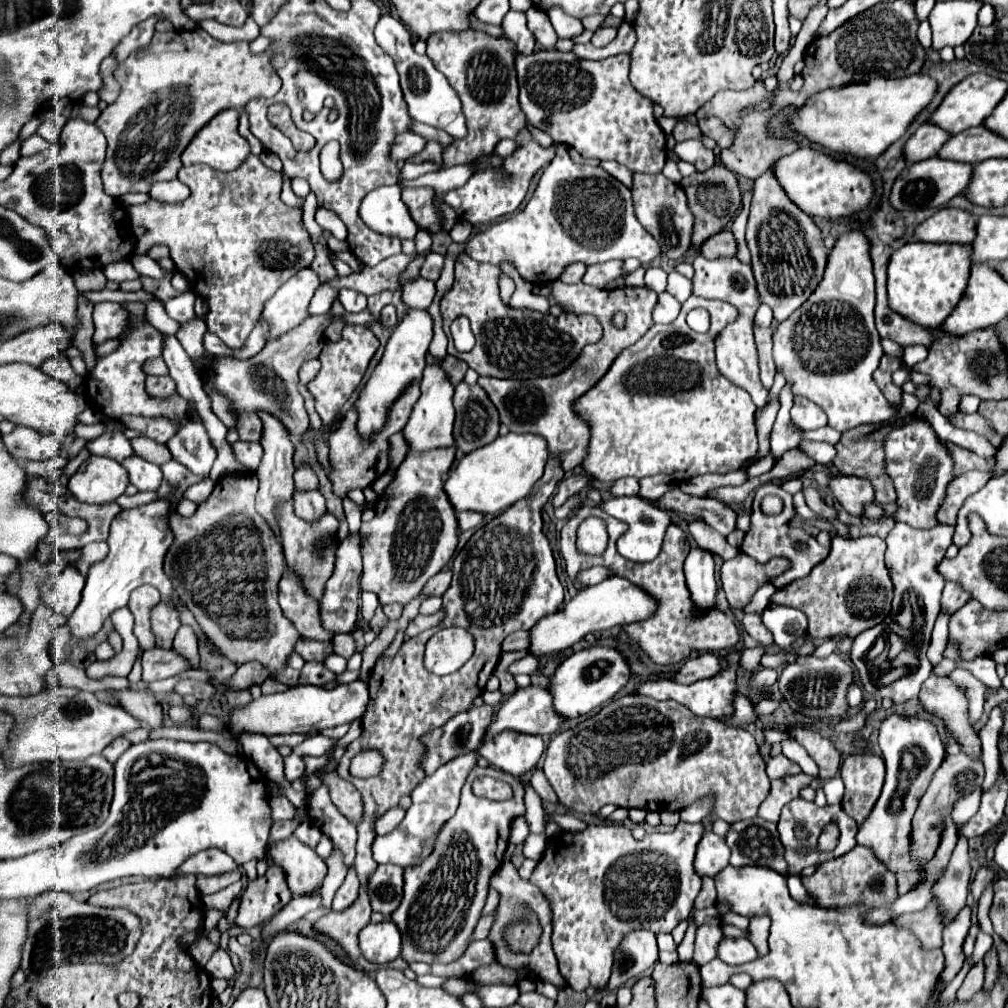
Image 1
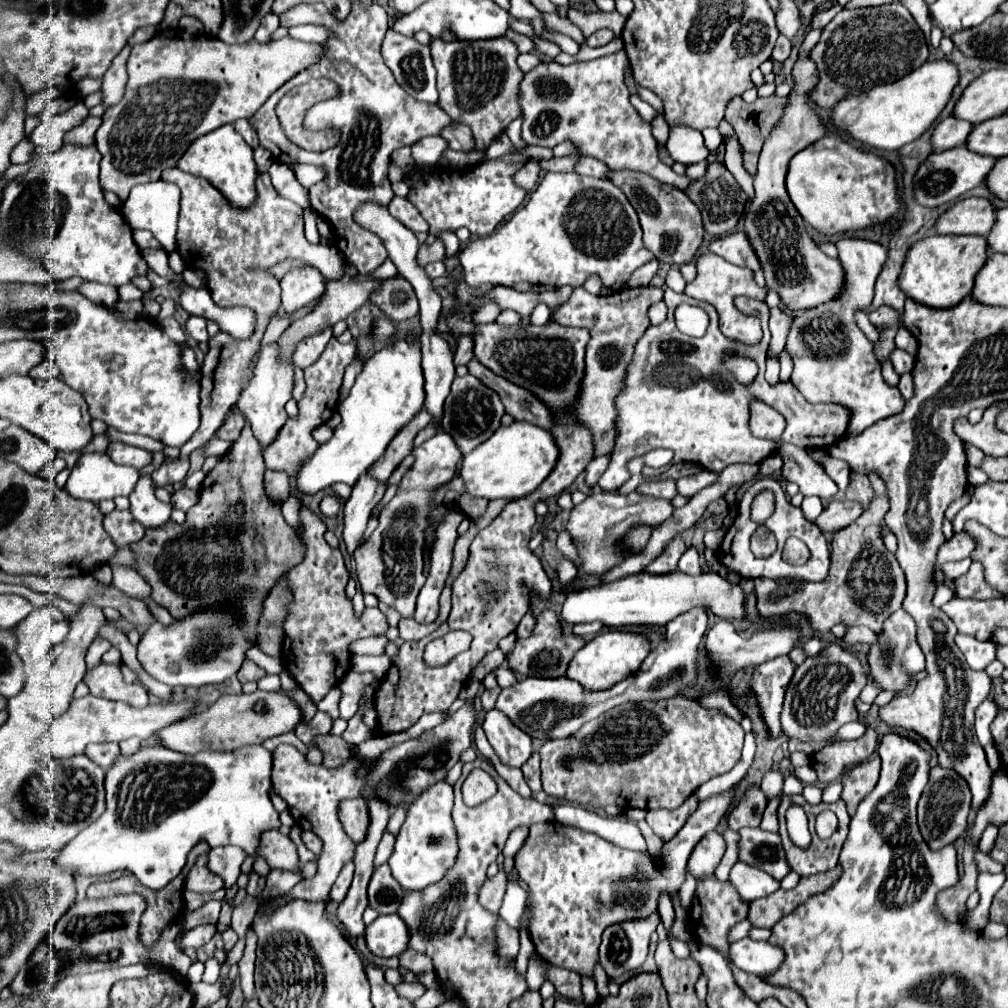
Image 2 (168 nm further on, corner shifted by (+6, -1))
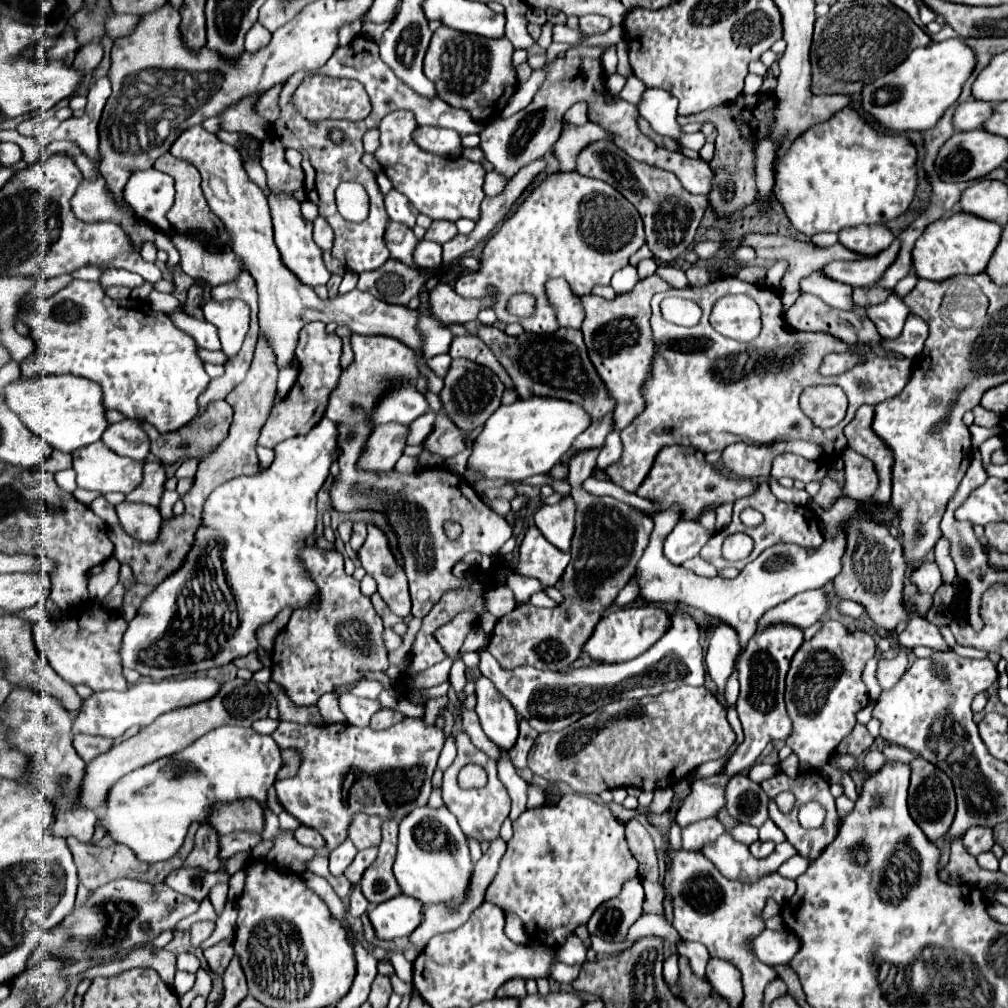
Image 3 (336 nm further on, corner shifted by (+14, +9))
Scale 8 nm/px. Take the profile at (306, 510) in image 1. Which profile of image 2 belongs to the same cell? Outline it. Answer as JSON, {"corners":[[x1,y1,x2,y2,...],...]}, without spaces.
{"corners":[[302,510,300,520,304,524,302,540,306,544,306,556,290,570,286,578,294,592,294,602,284,624,284,646,280,660,296,684,312,698,314,704,318,704,330,692,330,688,338,686,348,674,350,644,372,634,384,634,388,630,388,622,378,608,364,610,360,616,354,614,352,600,346,596,348,570,342,552,326,544,326,526,320,516,310,510]]}

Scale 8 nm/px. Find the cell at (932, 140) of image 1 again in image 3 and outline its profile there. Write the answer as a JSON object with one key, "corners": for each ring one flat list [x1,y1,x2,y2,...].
{"corners":[[970,100,970,102,956,106,956,112,952,116,952,126,956,128,956,132,976,130,984,124,984,120,990,118,990,114,992,114,992,104]]}

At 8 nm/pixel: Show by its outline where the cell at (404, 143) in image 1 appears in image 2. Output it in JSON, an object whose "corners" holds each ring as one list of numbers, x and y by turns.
{"corners":[[426,136,424,140,418,140,412,146,412,158,416,164,438,164,442,160,444,150,448,148,448,142,440,136]]}

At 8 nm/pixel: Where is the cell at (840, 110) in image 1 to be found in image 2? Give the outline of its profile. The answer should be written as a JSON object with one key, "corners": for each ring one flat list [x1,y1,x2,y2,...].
{"corners":[[938,58,924,62,920,68,892,84,876,86,868,94,842,98,832,110,834,124,876,150,898,150,900,146,918,140,938,120,958,80,960,74,952,60]]}

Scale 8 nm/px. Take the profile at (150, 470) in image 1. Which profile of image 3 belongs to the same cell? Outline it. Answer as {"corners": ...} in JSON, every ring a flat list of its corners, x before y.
{"corners":[[120,502,116,506,118,518,122,528,132,534,134,538,142,542,154,542,156,534,160,530,160,510,156,506,148,504,132,504,132,502]]}

